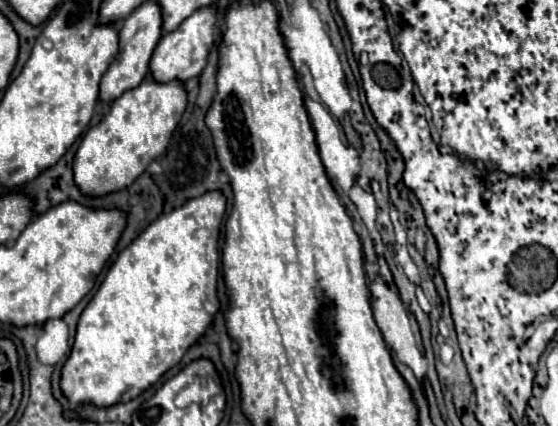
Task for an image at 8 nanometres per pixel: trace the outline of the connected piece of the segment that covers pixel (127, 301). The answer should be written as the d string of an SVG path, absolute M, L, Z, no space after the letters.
M209 191L167 215L163 213L117 255L117 261L79 317L71 355L61 369L59 387L69 403L111 407L135 399L165 371L175 367L187 349L207 331L213 315L219 311L217 239L223 213L225 197L219 191Z

